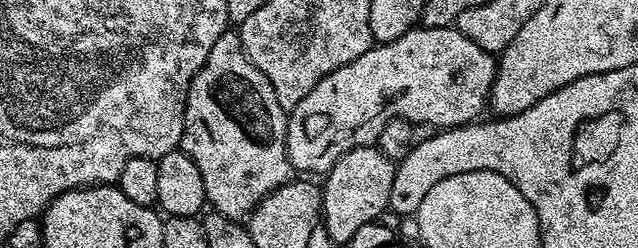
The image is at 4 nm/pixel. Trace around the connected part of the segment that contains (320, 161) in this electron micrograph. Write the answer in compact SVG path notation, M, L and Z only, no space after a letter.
M417 25L402 37L383 45L373 45L362 57L334 69L288 115L286 149L288 160L297 172L309 176L323 176L350 149L370 147L375 144L382 125L388 119L408 119L413 124L429 122L438 129L463 127L465 123L479 120L490 103L497 56L484 51L470 37L466 37L455 26L425 27Z

